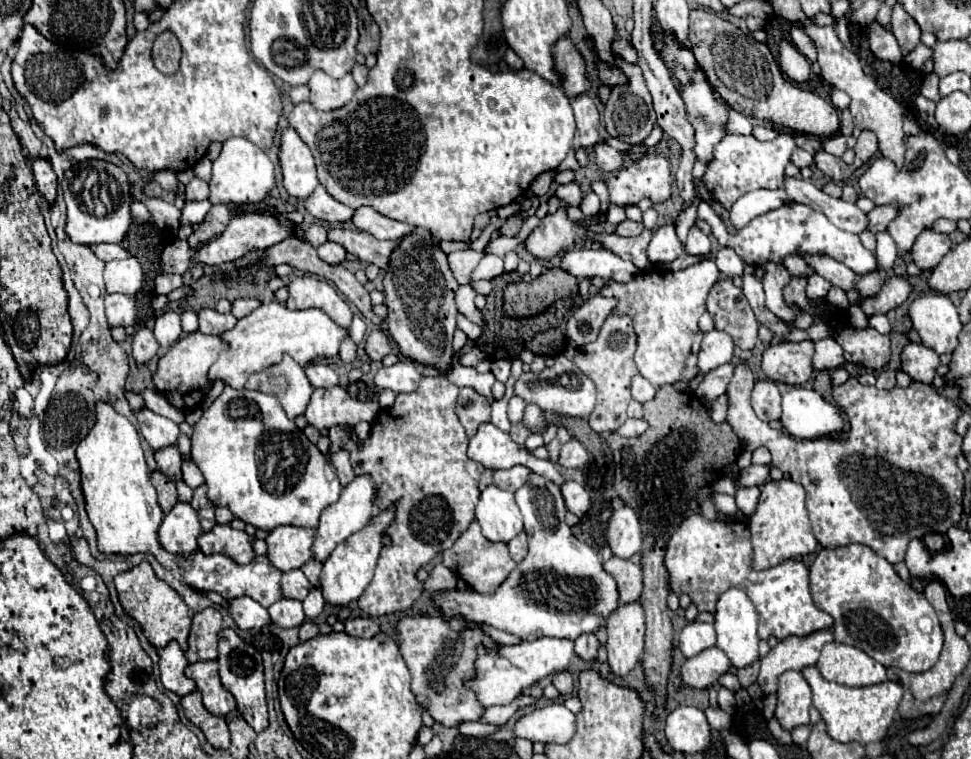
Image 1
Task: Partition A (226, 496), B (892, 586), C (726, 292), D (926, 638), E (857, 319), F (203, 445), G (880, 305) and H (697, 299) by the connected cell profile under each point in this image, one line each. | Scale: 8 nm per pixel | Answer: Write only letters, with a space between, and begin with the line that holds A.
A F
B D
C
E
G
H

